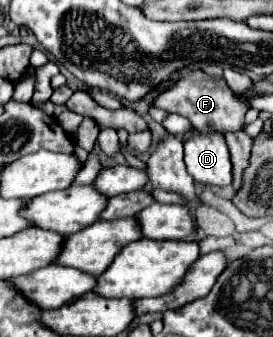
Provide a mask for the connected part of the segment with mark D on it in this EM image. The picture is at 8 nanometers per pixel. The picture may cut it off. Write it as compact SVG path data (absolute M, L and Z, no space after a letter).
M219 131L197 133L185 139L185 165L201 185L231 185L231 161L225 137Z

